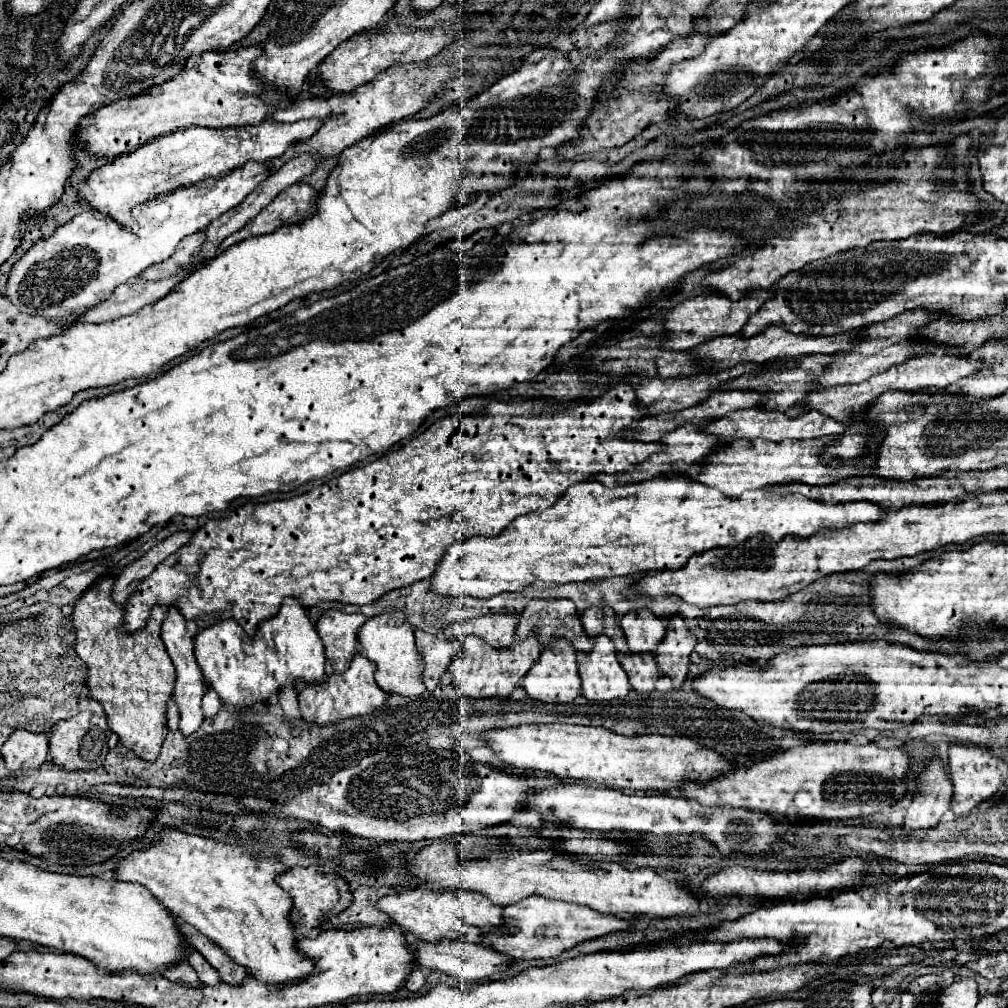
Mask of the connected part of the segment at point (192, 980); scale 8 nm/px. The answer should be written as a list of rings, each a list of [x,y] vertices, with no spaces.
[[[182,960],[182,962],[176,962],[174,966],[168,966],[166,970],[162,970],[162,974],[168,980],[174,980],[174,982],[184,982],[184,984],[190,984],[190,986],[200,986],[200,980],[198,980],[194,968],[188,964],[188,960]]]

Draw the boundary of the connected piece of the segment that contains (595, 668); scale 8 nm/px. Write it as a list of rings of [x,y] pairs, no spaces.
[[[602,634],[590,652],[578,652],[578,670],[582,678],[582,696],[590,702],[612,702],[624,698],[630,690],[626,672],[616,660],[614,642]]]

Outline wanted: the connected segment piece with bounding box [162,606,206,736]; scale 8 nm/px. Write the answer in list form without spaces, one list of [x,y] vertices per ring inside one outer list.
[[[170,606],[168,608],[168,614],[162,622],[162,640],[164,640],[164,646],[172,658],[172,664],[176,666],[176,686],[174,686],[174,700],[180,708],[180,730],[184,736],[196,732],[200,728],[200,724],[204,722],[204,716],[202,716],[202,708],[200,708],[200,702],[202,702],[202,696],[204,696],[204,690],[206,690],[206,682],[202,682],[202,670],[198,670],[198,664],[196,664],[196,658],[194,658],[194,636],[198,634],[198,624],[196,620],[186,620],[182,616],[182,612],[178,610],[178,606]]]

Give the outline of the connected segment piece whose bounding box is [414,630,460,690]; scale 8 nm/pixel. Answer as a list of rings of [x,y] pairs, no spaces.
[[[414,630],[414,632],[416,632],[418,650],[422,652],[426,662],[422,680],[428,690],[434,690],[436,684],[440,682],[440,676],[448,670],[450,662],[458,656],[460,648],[456,640],[448,640],[438,634],[424,634],[424,630]]]

